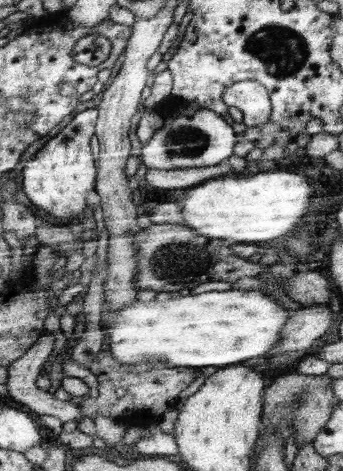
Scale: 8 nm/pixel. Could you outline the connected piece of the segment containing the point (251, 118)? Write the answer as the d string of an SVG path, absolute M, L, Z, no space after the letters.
M241 81L228 86L223 99L227 106L242 110L242 122L247 127L259 127L271 118L272 101L268 90L260 82Z

